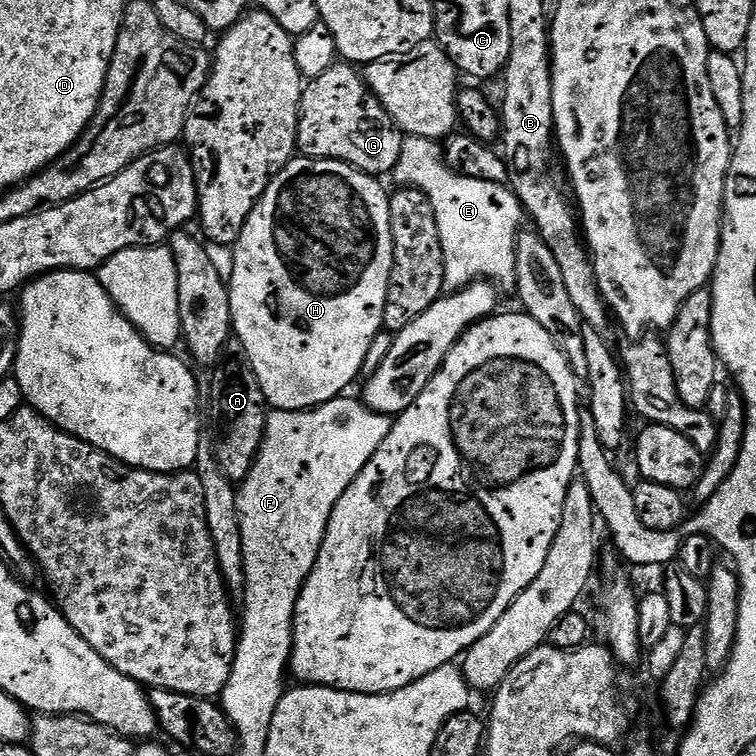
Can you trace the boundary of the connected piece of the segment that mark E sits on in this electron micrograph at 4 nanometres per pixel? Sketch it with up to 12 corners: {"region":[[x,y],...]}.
{"region":[[404,136],[397,185],[428,196],[445,289],[515,285],[526,213]]}

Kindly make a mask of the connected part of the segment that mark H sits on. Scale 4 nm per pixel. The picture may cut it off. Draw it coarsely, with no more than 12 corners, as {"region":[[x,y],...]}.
{"region":[[293,158],[236,239],[232,330],[277,412],[384,328],[390,192]]}

